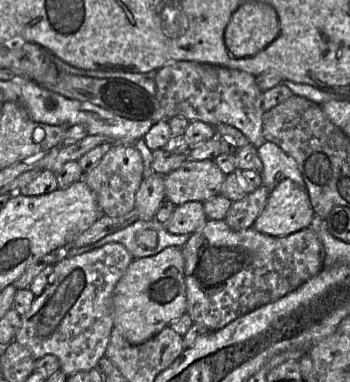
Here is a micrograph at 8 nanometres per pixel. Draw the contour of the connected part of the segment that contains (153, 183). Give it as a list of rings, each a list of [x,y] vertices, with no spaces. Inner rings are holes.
[[[151,172],[143,178],[136,193],[135,208],[139,219],[145,221],[154,219],[164,199],[166,199],[164,176]]]

